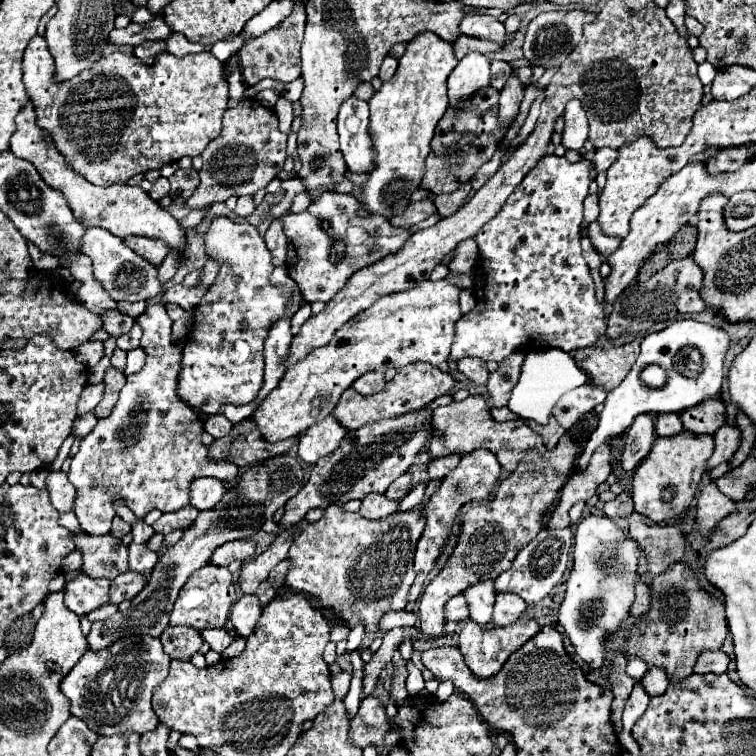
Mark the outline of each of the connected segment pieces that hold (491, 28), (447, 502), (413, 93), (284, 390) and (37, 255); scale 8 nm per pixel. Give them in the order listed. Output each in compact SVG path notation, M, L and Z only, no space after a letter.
M468 15L460 23L460 31L470 37L480 37L480 39L490 39L500 45L508 41L508 33L504 29L504 23L494 19L492 15Z
M476 449L476 451L468 453L468 455L464 455L460 465L452 473L448 473L448 477L442 479L442 485L440 485L438 493L432 495L432 499L424 507L426 529L424 529L420 541L418 541L416 555L414 555L416 581L414 581L412 589L410 589L410 597L412 599L416 599L422 593L422 589L424 589L424 579L426 579L428 571L432 569L436 557L440 555L440 549L442 549L442 545L444 545L444 541L448 537L448 531L450 531L450 527L452 527L452 523L456 519L456 511L464 503L472 501L472 499L488 499L490 493L496 487L498 477L500 477L500 463L498 463L496 455L492 451L488 451L488 449Z
M420 33L408 43L396 75L382 83L382 87L368 101L370 137L376 157L374 169L366 173L368 177L360 185L360 217L378 213L390 221L408 207L412 193L420 187L424 177L424 161L430 153L430 141L434 137L436 123L448 107L446 79L456 63L458 59L454 57L450 43L442 41L434 33Z
M448 279L440 281L420 281L420 285L414 285L408 291L392 293L386 297L380 297L372 307L358 313L350 321L346 321L344 327L340 327L332 341L320 349L314 349L304 361L298 361L298 365L292 365L286 375L280 379L280 385L258 405L258 409L252 413L252 419L258 423L260 433L268 441L280 441L290 437L300 437L306 433L308 427L320 423L324 417L332 413L336 407L340 395L364 373L370 371L386 371L386 369L402 369L410 363L430 363L440 365L448 359L450 347L454 343L454 325L462 317L460 311L460 287L450 283Z
M28 241L28 249L30 249L30 257L32 257L36 269L48 269L48 271L52 271L52 269L58 267L58 259L56 257L52 257L50 253L38 251L36 245L32 245L30 241Z

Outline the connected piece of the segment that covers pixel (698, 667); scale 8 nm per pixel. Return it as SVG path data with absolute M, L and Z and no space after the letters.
M706 651L698 657L694 665L694 673L714 673L722 675L728 669L728 655L724 651Z

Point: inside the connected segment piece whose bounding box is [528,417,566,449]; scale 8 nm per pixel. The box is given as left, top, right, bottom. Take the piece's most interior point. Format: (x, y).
(551, 433)

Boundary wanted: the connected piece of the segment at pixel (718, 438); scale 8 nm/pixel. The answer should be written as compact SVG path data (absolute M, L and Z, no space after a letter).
M722 425L716 431L714 441L716 441L716 449L714 449L712 457L708 459L708 469L714 469L716 465L726 463L734 455L734 451L740 445L740 431L732 425Z

